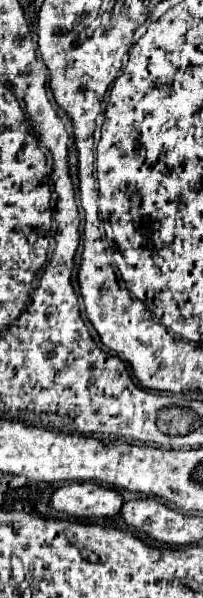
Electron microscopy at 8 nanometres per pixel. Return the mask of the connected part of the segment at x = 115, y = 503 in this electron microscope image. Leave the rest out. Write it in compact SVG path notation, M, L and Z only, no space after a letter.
M69 483L59 487L49 501L49 507L57 513L65 513L77 519L89 517L113 517L121 511L123 497L97 483Z

